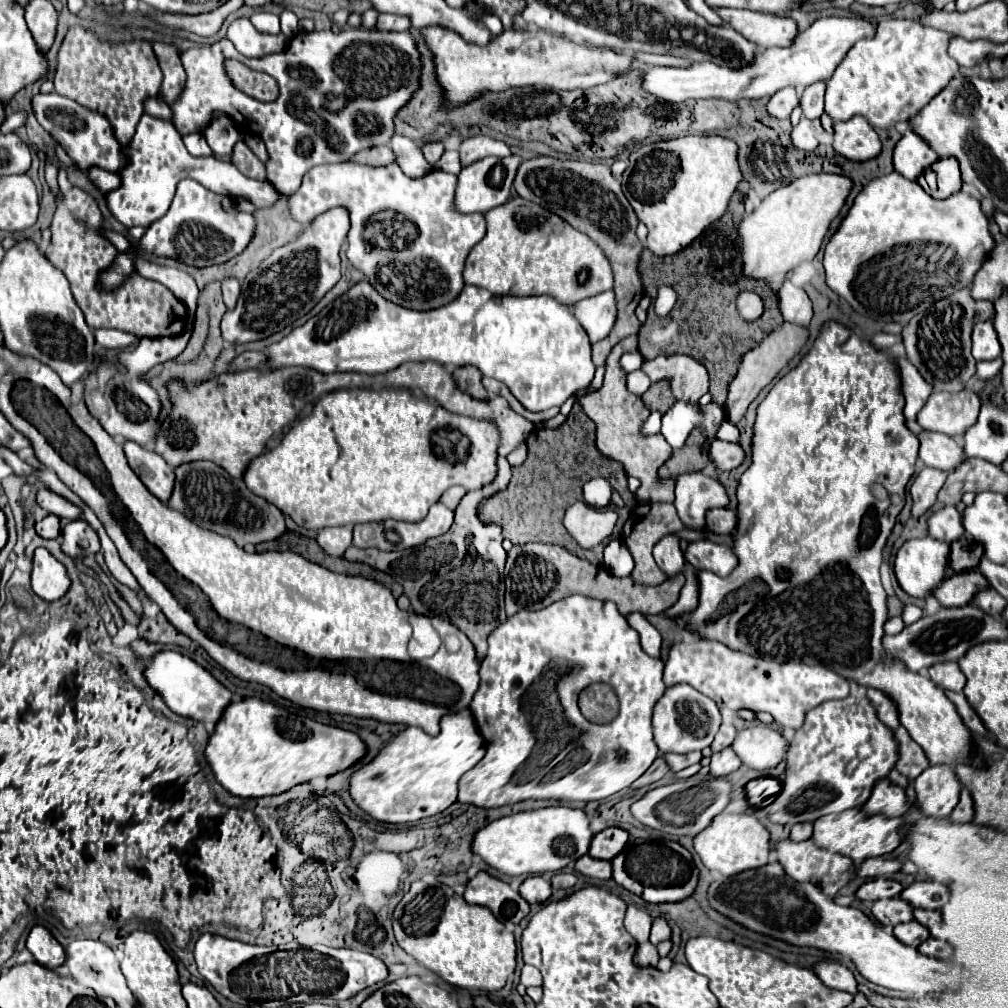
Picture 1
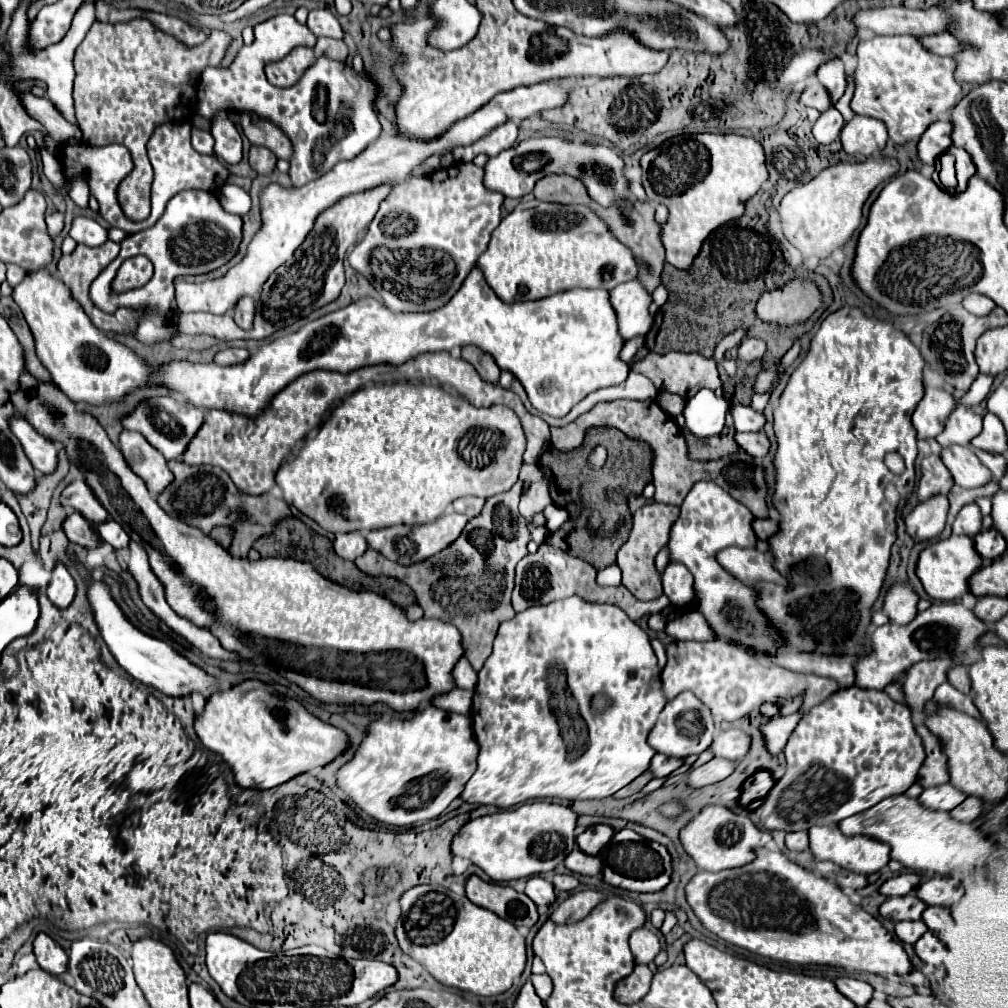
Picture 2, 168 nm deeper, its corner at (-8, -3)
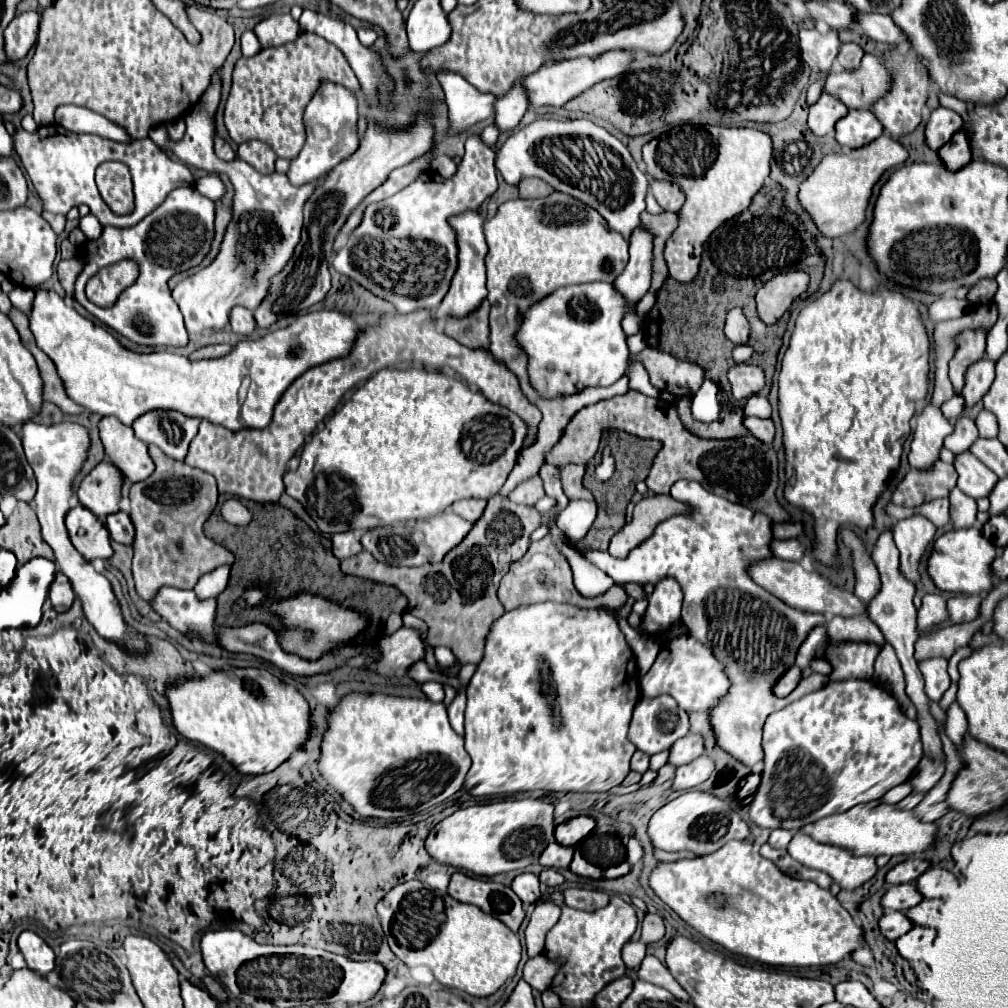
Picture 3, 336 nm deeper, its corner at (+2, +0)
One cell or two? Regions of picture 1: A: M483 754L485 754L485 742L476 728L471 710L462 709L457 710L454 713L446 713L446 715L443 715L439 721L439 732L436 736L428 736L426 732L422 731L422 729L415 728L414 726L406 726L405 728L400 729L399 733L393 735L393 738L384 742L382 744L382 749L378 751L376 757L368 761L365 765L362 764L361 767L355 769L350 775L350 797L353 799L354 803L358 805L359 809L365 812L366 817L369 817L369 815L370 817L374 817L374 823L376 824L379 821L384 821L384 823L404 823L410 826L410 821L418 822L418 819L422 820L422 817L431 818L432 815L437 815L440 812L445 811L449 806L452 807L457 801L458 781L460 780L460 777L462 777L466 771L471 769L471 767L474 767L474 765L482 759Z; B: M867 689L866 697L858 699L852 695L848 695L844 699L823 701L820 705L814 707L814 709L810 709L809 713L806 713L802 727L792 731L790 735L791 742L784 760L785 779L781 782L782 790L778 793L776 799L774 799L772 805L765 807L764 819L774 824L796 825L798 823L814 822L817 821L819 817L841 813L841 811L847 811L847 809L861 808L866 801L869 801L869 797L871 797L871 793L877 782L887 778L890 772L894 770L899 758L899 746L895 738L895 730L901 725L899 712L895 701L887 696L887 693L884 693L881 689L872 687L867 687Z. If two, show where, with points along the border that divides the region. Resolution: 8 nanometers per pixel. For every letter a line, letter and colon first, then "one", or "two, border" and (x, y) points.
A: one
B: two, border (867, 695), (867, 698), (875, 708), (877, 716), (894, 730)

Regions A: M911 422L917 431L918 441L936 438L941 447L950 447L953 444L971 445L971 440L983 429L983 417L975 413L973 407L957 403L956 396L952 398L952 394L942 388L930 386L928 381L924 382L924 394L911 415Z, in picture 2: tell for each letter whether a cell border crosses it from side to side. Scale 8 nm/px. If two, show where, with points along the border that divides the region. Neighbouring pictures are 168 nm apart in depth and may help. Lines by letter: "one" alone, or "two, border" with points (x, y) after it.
A: two, border (957, 403), (948, 414), (944, 426), (935, 437)

